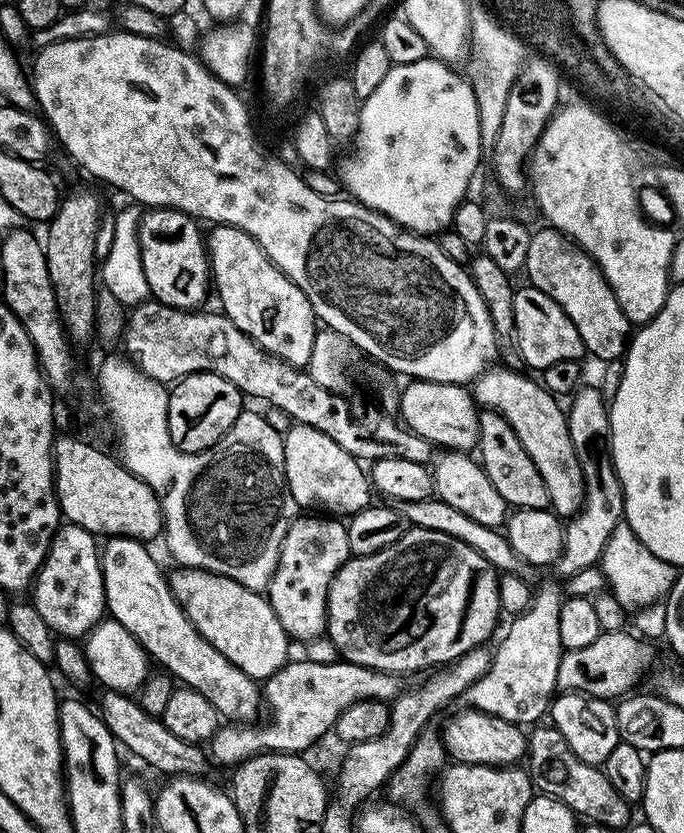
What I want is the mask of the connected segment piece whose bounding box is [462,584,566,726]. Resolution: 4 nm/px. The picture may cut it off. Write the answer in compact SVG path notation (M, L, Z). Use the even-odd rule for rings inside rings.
M552 584L535 589L532 604L509 623L512 625L504 641L495 645L490 670L464 692L463 703L468 703L465 705L521 726L535 725L549 715L558 692L558 666L566 651L558 631L558 614L566 599L561 589L560 592Z

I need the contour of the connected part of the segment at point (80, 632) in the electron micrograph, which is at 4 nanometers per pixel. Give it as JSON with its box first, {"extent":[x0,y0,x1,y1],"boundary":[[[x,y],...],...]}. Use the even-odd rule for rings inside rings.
{"extent":[30,523,106,638],"boundary":[[[65,523],[57,528],[42,566],[30,589],[31,603],[46,618],[53,633],[60,638],[83,638],[106,616],[106,590],[101,564],[101,545],[82,526]]]}

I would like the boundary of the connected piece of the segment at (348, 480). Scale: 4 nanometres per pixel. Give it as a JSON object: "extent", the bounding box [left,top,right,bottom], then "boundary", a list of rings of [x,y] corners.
{"extent":[283,423,374,518],"boundary":[[[297,423],[291,427],[289,432],[283,433],[285,474],[297,509],[315,510],[336,518],[351,518],[369,507],[371,500],[368,499],[374,496],[374,492],[365,465],[342,446],[338,446],[334,438],[326,438],[322,430]]]}

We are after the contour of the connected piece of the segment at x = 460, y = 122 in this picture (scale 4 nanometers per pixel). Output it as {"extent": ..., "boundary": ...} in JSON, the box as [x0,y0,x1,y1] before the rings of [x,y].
{"extent":[340,58,482,234],"boundary":[[[435,58],[410,62],[409,64],[394,64],[386,74],[386,78],[382,78],[382,83],[378,86],[378,90],[374,90],[374,94],[370,94],[370,98],[366,98],[361,103],[360,121],[358,122],[358,130],[354,137],[356,149],[353,150],[352,156],[345,158],[344,165],[340,168],[340,180],[348,187],[347,195],[351,199],[366,205],[367,208],[372,208],[375,212],[389,216],[395,224],[400,224],[410,232],[439,234],[451,229],[456,208],[459,204],[464,203],[466,197],[469,195],[468,183],[471,182],[472,175],[475,174],[476,167],[480,164],[482,145],[480,143],[478,102],[476,101],[476,95],[474,94],[471,83],[463,75],[460,77],[456,71],[457,69],[455,67],[449,66],[443,60]]]}

